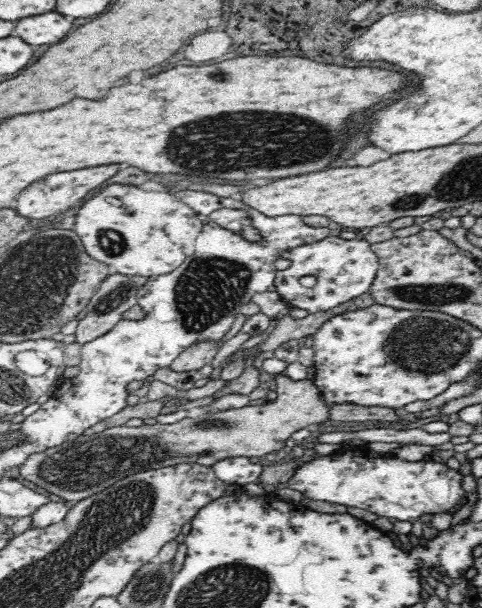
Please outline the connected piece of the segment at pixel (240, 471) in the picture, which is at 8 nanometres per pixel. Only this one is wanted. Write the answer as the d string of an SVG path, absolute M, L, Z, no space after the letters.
M232 457L215 462L211 467L216 476L226 484L248 484L254 483L260 478L264 465L257 461L250 462L248 457Z

